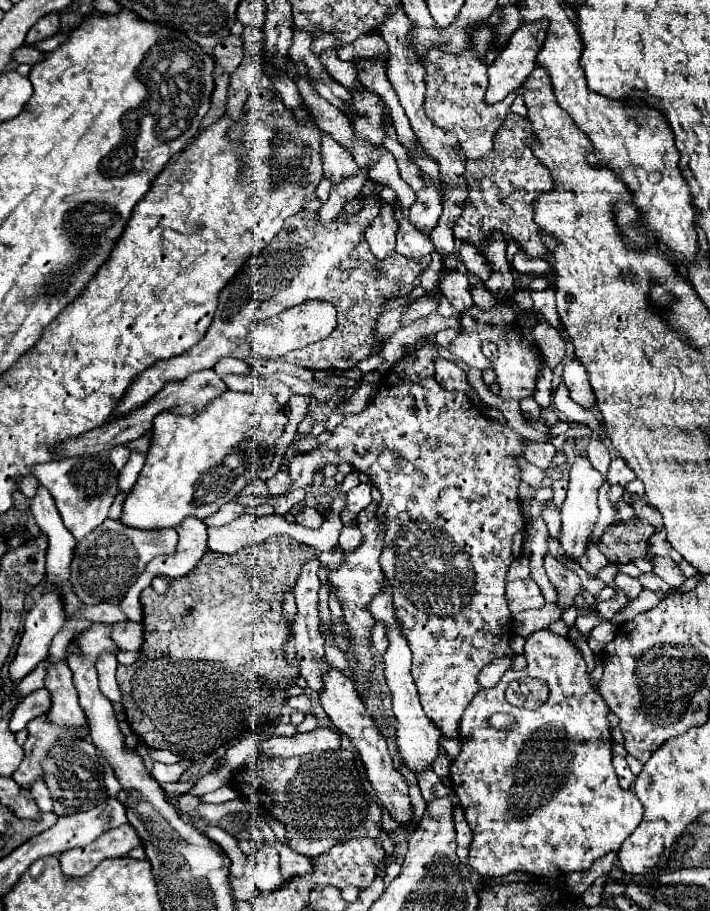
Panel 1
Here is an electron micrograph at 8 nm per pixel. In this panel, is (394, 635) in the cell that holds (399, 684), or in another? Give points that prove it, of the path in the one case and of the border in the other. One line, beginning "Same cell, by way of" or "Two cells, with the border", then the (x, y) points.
Same cell, by way of (397, 660)

